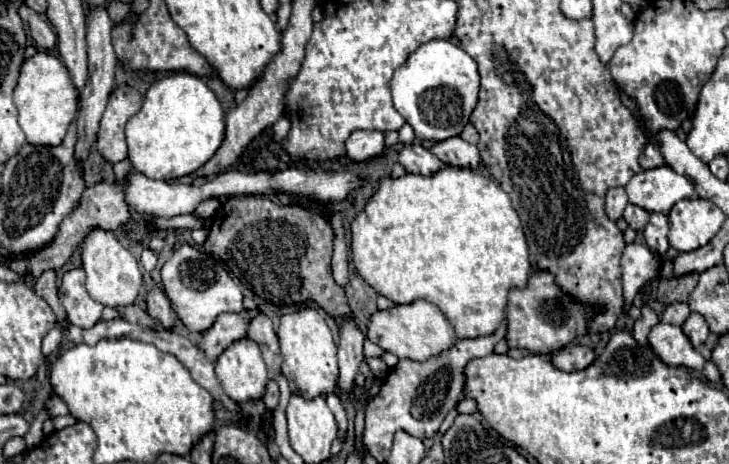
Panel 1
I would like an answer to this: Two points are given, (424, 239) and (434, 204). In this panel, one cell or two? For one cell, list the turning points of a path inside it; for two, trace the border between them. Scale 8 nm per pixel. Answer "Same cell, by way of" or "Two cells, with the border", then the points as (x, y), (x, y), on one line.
Same cell, by way of (436, 221)

